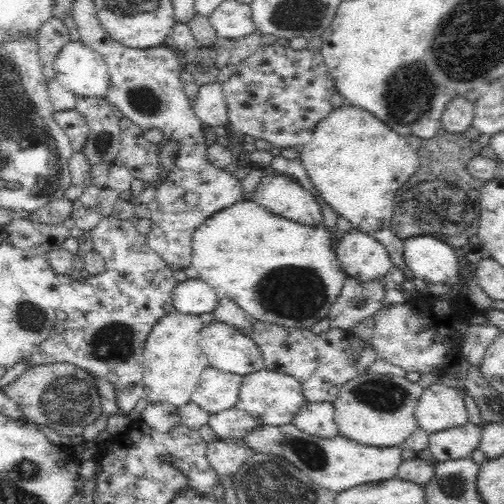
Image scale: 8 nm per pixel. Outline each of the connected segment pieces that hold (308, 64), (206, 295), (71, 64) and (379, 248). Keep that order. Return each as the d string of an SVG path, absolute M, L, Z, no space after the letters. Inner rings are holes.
M275 43L272 46L261 45L257 52L248 56L233 67L234 74L223 85L223 93L227 102L229 130L236 133L262 138L278 148L288 148L300 144L308 144L316 126L333 111L332 96L337 89L324 64L319 50L311 47L294 50L290 46Z
M198 278L176 285L172 298L175 310L190 315L212 313L219 303L214 289Z
M80 40L68 42L55 60L55 79L78 98L105 98L109 74L102 56Z
M353 228L338 240L335 253L346 276L364 283L387 284L393 266L389 252L371 236Z

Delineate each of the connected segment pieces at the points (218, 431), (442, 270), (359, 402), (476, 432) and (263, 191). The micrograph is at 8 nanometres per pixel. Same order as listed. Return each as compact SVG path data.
M235 406L210 414L207 424L218 439L242 438L246 432L259 425L246 411Z
M416 236L403 240L403 260L406 267L416 278L432 284L456 284L458 280L460 250L454 250L450 245L433 236Z
M376 373L358 375L340 389L333 402L339 435L366 446L402 446L419 426L415 410L422 393L422 387L407 377Z
M466 423L461 427L433 432L428 434L427 449L432 453L436 463L471 457L471 452L479 444L482 428L483 424Z
M266 175L252 191L251 200L300 224L316 226L322 222L319 204L310 191L288 175Z

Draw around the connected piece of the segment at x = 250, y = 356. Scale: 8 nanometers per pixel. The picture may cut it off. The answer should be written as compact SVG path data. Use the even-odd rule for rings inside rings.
M215 320L209 325L205 325L200 331L198 344L209 362L208 366L217 368L222 372L243 377L264 369L263 356L256 343L247 334L241 333L229 324Z

